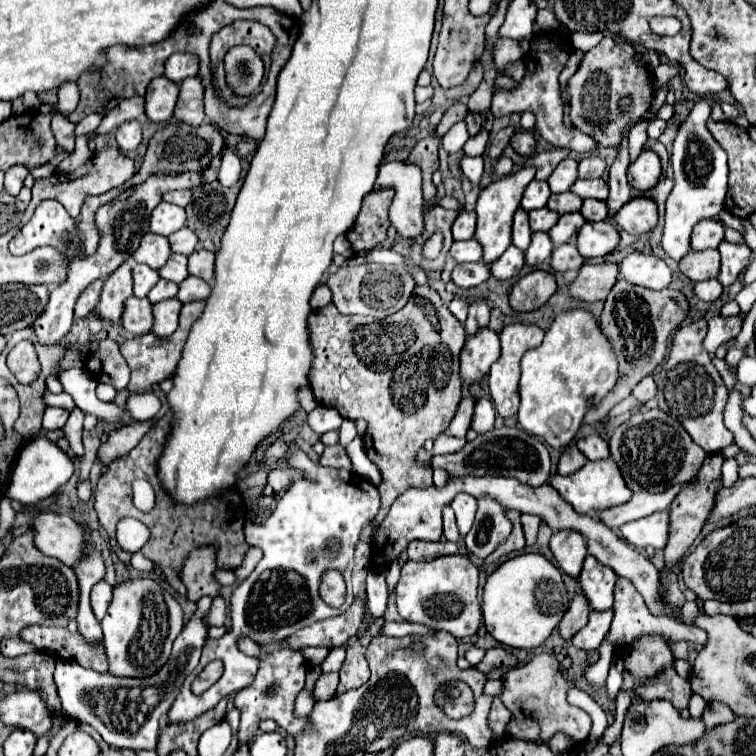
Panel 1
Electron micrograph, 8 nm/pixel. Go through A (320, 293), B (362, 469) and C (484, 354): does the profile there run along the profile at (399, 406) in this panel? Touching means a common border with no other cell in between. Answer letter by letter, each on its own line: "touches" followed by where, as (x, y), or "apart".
A: touches (321, 307)
B: touches (376, 466)
C: touches (459, 361)

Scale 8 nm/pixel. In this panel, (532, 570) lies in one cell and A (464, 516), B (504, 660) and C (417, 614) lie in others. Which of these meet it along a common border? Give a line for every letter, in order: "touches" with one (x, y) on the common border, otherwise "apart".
A: apart
B: touches (506, 646)
C: touches (481, 612)

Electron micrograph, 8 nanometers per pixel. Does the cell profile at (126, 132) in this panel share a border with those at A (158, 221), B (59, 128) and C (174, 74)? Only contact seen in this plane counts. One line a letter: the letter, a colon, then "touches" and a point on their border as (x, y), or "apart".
A: apart
B: apart
C: apart

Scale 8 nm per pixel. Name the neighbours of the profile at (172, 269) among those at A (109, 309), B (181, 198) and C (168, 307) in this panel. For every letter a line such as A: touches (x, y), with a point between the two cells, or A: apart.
A: apart
B: apart
C: apart

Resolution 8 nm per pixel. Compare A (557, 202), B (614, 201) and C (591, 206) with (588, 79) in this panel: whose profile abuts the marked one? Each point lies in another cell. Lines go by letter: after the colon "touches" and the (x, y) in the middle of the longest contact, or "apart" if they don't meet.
A: apart
B: touches (621, 134)
C: apart

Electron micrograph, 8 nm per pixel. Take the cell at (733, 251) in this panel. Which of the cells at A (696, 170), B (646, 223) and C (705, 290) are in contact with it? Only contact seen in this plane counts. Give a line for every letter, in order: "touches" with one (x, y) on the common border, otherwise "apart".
A: apart
B: apart
C: touches (719, 283)

